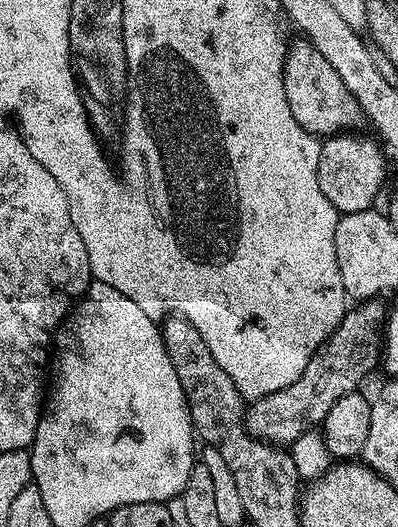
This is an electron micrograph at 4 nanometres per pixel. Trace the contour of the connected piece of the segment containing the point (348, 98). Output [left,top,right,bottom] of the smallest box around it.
[283,39,363,138]

